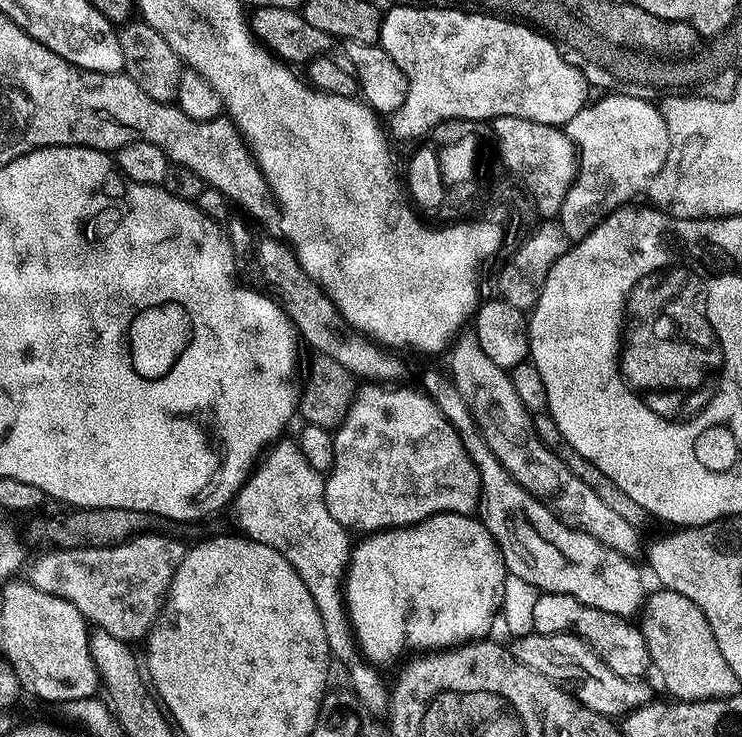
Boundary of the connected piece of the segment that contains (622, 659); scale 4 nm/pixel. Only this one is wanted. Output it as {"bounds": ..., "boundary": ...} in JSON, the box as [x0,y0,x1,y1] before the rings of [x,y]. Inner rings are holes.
{"bounds":[534,592,652,680],"boundary":[[[545,592],[538,598],[534,606],[534,629],[542,634],[555,632],[571,632],[585,640],[591,648],[618,674],[626,680],[639,680],[647,677],[652,659],[639,627],[625,617],[606,614],[606,610],[598,610],[594,606],[586,606],[578,602],[578,598],[570,598],[566,594]]]}

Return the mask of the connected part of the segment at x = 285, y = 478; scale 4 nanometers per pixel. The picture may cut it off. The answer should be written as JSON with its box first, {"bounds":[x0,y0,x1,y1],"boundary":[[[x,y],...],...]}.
{"bounds":[230,438,389,717],"boundary":[[[281,438],[263,453],[262,459],[248,475],[247,480],[236,493],[230,512],[236,515],[236,524],[241,533],[248,539],[258,542],[262,546],[270,546],[278,550],[294,566],[294,570],[306,582],[306,590],[310,590],[310,598],[318,606],[318,614],[322,614],[322,622],[326,626],[326,638],[333,657],[340,660],[348,667],[348,680],[356,691],[356,696],[373,712],[374,715],[383,717],[388,710],[389,689],[384,688],[384,680],[380,677],[381,669],[361,651],[358,643],[357,632],[353,628],[353,621],[349,616],[349,605],[346,603],[345,581],[349,571],[349,561],[352,559],[354,547],[353,537],[349,529],[344,528],[330,514],[324,501],[325,477],[310,462],[306,462],[306,454],[302,454],[299,443],[295,439]]]}

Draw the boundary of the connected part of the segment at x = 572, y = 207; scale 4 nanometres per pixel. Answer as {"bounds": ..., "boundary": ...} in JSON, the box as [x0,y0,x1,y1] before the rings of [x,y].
{"bounds":[558,94,670,241],"boundary":[[[619,94],[601,95],[601,100],[593,99],[585,103],[584,109],[574,114],[572,121],[566,125],[566,131],[576,147],[578,163],[576,173],[569,186],[566,198],[560,207],[558,222],[567,234],[569,241],[584,239],[584,235],[598,221],[611,214],[616,208],[625,207],[636,195],[643,193],[648,183],[662,170],[662,162],[666,162],[666,154],[670,150],[670,139],[667,134],[663,114],[657,110],[655,103],[645,106],[637,97]]]}

